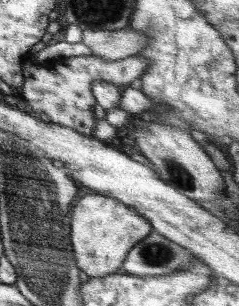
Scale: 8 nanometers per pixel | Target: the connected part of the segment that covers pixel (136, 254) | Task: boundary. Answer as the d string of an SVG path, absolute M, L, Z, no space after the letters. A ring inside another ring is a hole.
M153 230L128 251L122 268L138 276L168 275L184 269L192 257L188 249Z

